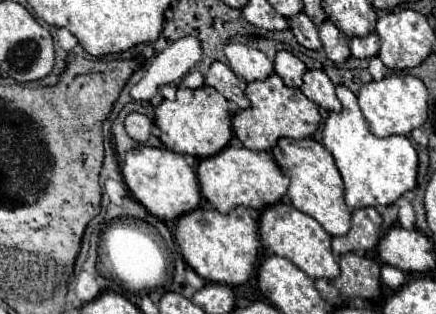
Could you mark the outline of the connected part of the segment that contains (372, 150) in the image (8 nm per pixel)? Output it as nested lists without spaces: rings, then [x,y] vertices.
[[[337,86],[337,98],[343,104],[341,112],[329,112],[329,118],[323,126],[323,144],[333,154],[335,164],[345,182],[345,202],[349,208],[365,208],[365,206],[389,206],[397,202],[405,192],[415,188],[417,180],[417,152],[407,136],[387,136],[377,138],[369,132],[369,124],[357,104],[357,96],[347,86]]]

